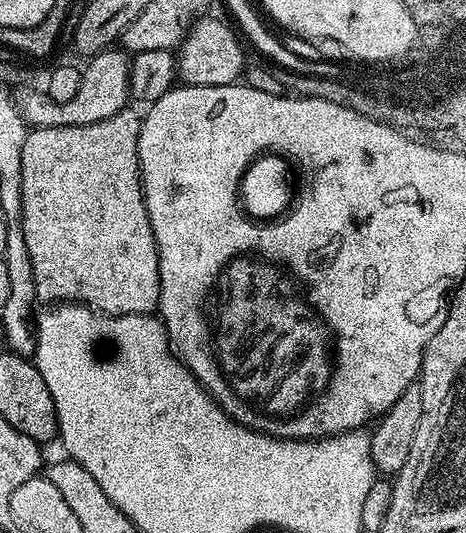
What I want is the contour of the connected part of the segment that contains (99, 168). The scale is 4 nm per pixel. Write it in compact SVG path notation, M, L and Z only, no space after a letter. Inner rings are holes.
M124 109L113 117L105 117L93 125L35 127L28 130L25 145L21 149L21 209L23 210L21 226L25 233L25 245L29 249L29 261L33 261L36 300L51 299L47 301L82 303L84 307L92 307L100 315L146 315L160 306L159 246L155 244L143 196L143 182L139 176L140 122L138 114L135 116L131 109Z

